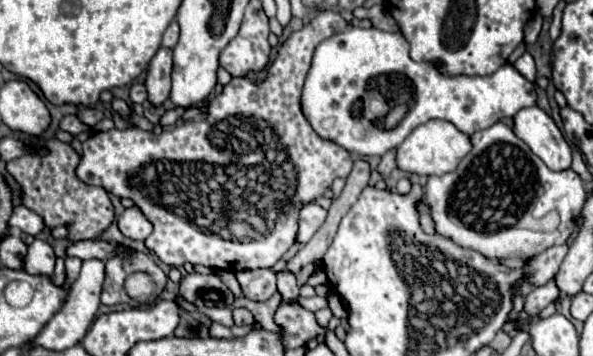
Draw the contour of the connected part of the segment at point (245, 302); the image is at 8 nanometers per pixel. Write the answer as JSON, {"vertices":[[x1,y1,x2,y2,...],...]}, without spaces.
{"vertices":[[278,292,265,302,251,301,242,295,235,299,234,306,248,309,263,329,271,332,280,332,281,327,274,322,274,314,280,300,281,297]]}

